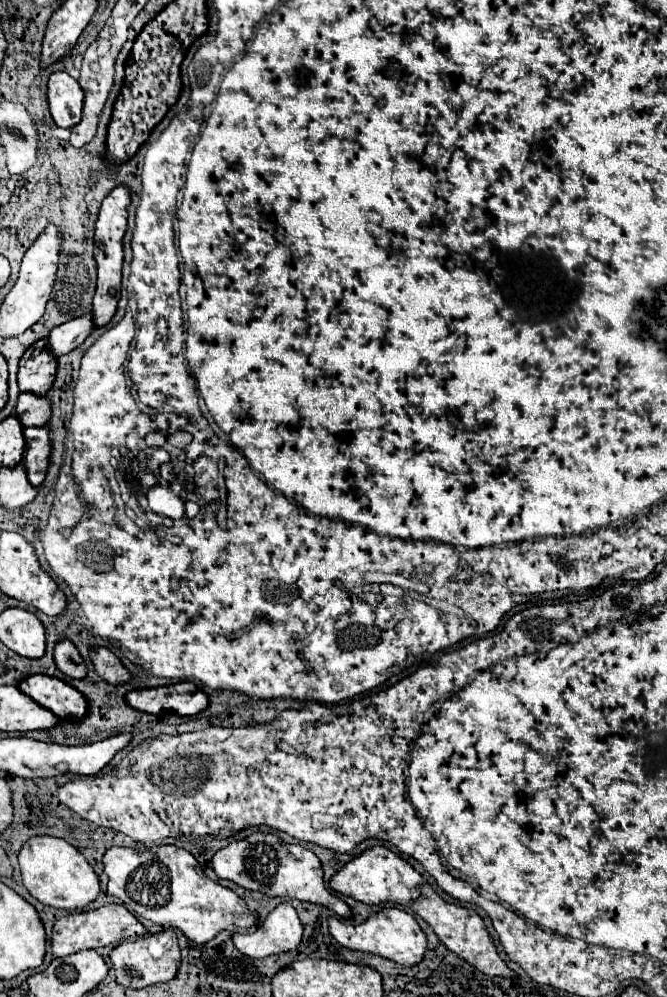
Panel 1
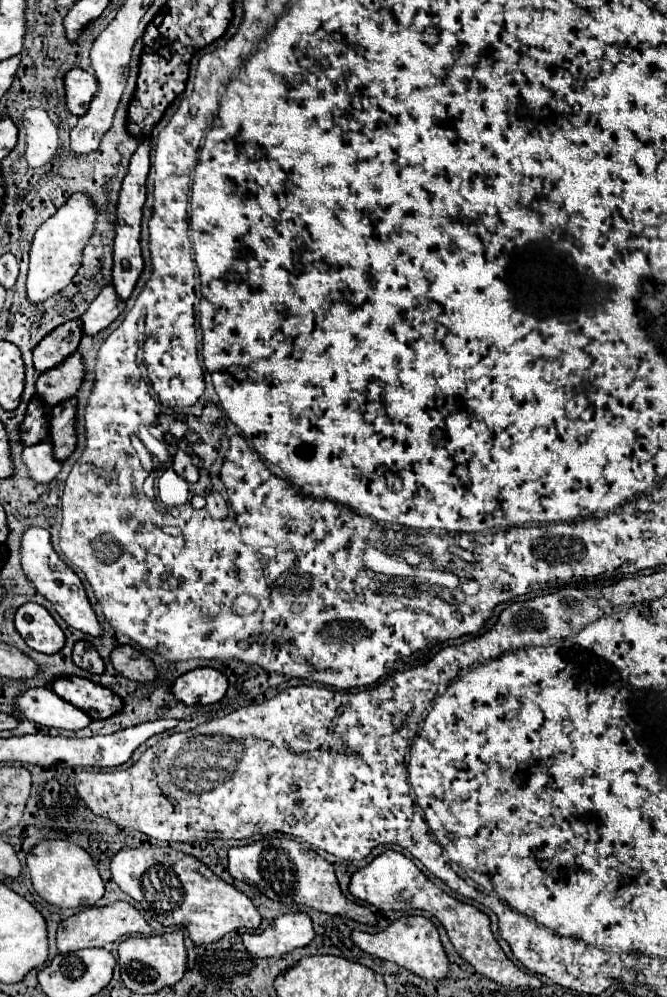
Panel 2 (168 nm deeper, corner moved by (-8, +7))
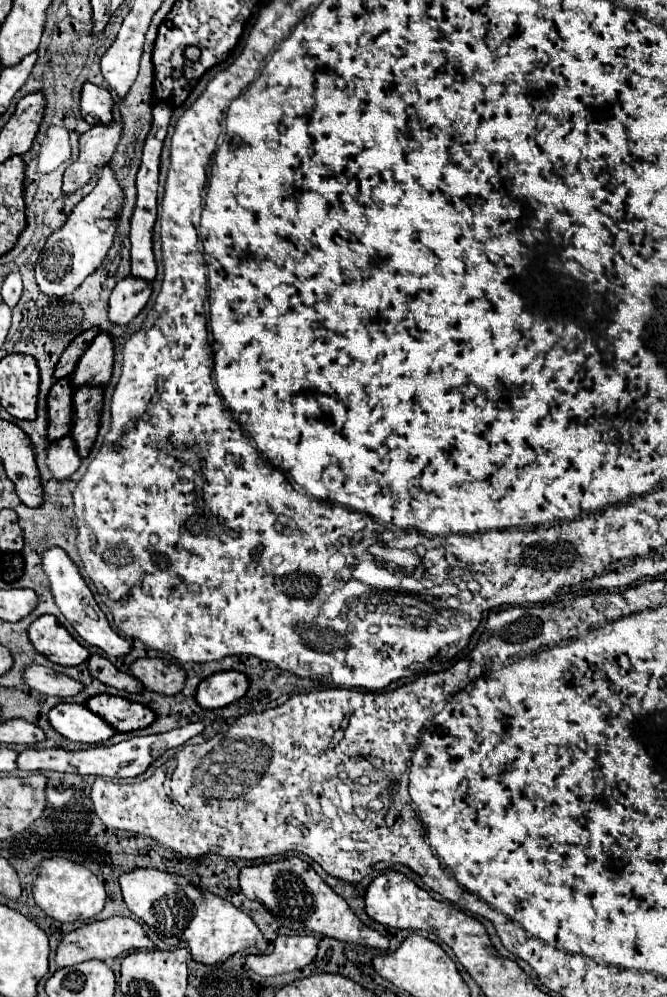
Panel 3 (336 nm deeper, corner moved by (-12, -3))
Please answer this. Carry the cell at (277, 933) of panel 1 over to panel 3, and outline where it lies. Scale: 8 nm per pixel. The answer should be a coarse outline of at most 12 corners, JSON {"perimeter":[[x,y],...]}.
{"perimeter":[[277,936],[271,954],[249,954],[261,976],[301,970],[317,954],[315,936]]}

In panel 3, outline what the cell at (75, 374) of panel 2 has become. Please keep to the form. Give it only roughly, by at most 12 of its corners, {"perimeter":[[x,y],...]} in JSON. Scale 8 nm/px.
{"perimeter":[[99,334],[73,370],[71,386],[103,386],[111,378],[113,342]]}

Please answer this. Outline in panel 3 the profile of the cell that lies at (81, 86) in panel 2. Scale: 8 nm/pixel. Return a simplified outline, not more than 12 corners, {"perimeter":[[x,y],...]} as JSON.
{"perimeter":[[95,84],[81,88],[81,116],[109,124],[113,98]]}

